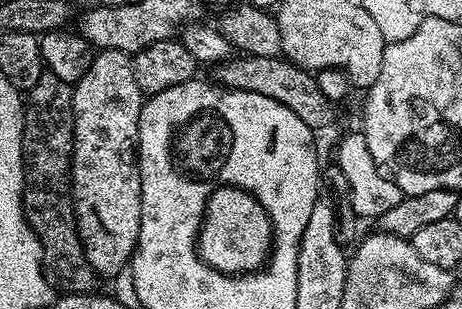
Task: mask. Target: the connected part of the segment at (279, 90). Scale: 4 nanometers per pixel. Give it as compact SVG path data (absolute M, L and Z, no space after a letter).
M231 55L226 60L213 66L213 80L227 89L252 91L260 95L268 95L268 99L276 99L284 103L311 129L321 130L321 125L326 125L334 117L335 102L325 97L318 86L317 76L311 70L287 61L285 56L277 57L248 57L245 55Z

